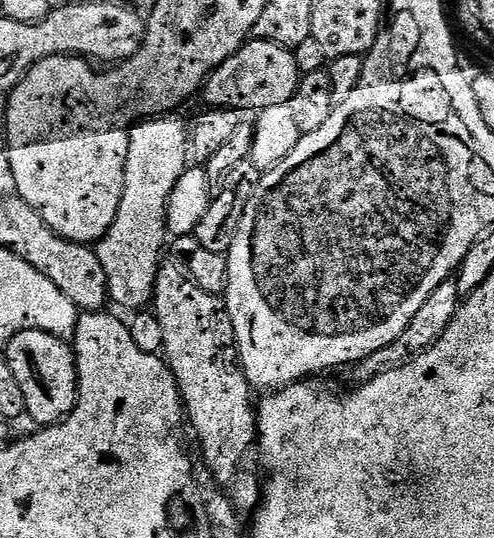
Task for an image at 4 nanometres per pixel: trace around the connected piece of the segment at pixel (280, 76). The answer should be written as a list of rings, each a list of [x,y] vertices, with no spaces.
[[[253,38],[209,75],[203,85],[203,97],[209,108],[270,108],[289,103],[296,95],[302,77],[290,49],[273,41]]]

